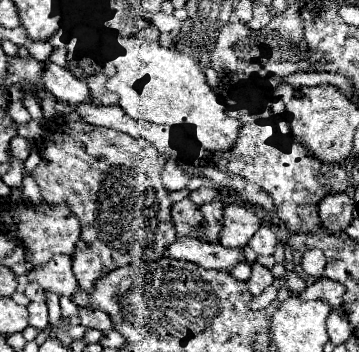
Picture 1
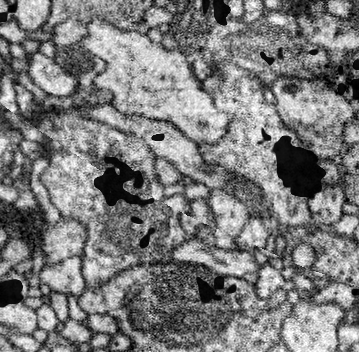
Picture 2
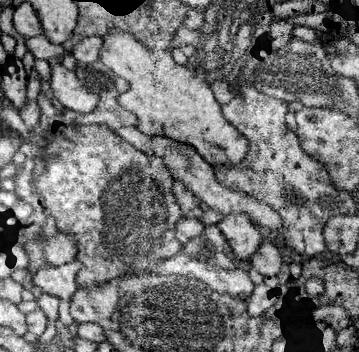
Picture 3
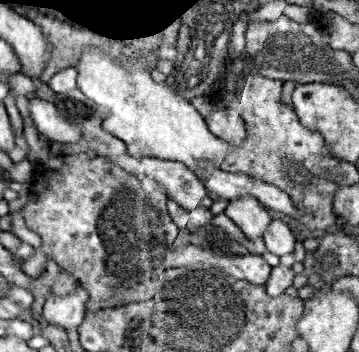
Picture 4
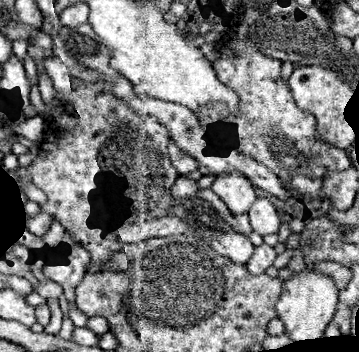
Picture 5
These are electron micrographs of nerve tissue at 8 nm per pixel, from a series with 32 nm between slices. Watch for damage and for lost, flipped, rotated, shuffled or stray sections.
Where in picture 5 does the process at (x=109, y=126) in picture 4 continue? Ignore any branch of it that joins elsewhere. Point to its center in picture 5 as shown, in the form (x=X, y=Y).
(x=146, y=48)

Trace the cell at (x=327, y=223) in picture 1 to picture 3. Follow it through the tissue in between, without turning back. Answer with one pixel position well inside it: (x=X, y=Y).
(x=342, y=234)

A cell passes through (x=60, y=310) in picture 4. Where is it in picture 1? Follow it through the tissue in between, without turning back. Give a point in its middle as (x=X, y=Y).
(x=56, y=276)

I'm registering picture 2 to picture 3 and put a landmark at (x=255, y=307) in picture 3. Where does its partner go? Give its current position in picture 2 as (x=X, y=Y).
(x=263, y=289)

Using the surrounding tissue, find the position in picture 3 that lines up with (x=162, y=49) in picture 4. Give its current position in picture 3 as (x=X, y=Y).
(x=186, y=29)

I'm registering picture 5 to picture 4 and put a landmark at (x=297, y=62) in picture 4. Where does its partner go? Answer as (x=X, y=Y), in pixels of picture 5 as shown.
(x=297, y=44)

